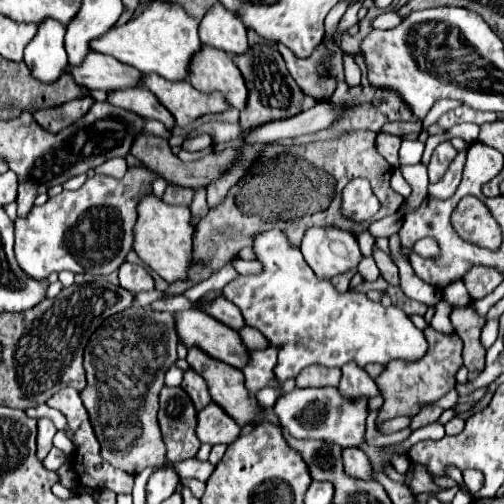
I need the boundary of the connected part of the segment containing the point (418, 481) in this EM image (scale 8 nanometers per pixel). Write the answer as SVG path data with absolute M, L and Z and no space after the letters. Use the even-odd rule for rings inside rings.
M417 465L415 467L415 475L413 475L413 479L411 479L411 483L409 483L409 489L415 493L415 495L419 495L419 493L437 493L439 491L439 487L437 487L437 483L433 481L433 477L431 477L431 473L425 469L425 465Z

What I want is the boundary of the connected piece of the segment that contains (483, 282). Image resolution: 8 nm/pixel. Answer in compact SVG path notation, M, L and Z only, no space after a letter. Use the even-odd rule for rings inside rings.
M471 269L467 275L465 275L465 287L469 291L469 295L473 299L479 299L479 297L485 297L489 295L499 283L503 281L503 275L497 273L495 269Z

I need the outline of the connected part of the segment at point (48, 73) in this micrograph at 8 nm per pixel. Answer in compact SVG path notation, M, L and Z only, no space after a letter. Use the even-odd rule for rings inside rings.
M43 21L37 35L25 47L25 65L33 79L41 83L57 81L67 67L65 47L63 47L65 27L57 21Z

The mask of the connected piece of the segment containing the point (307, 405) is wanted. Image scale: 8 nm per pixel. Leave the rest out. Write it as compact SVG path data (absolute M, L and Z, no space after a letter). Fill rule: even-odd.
M337 387L293 389L289 397L279 397L275 407L281 427L295 439L321 439L339 447L357 447L365 443L365 421L369 417L369 397L345 399Z

